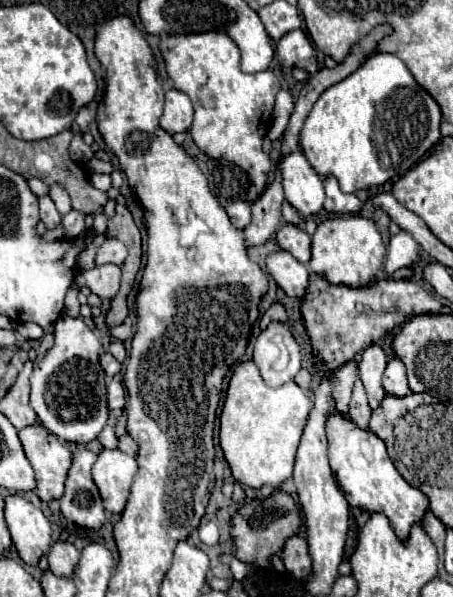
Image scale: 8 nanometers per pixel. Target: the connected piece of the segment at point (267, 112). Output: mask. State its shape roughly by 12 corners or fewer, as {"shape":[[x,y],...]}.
{"shape":[[224,32],[160,42],[168,78],[194,106],[190,136],[238,164],[260,196],[262,138],[280,82],[244,74]]}

